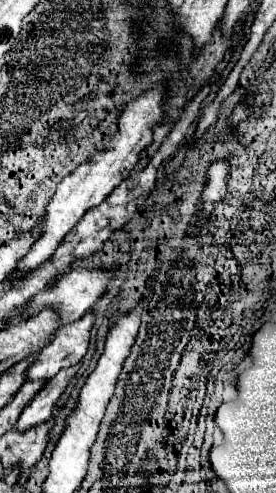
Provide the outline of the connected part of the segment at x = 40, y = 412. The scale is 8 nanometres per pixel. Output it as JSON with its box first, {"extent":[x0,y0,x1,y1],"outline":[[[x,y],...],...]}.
{"extent":[16,368,76,432],"outline":[[[64,368],[60,370],[50,382],[44,384],[44,388],[32,398],[32,402],[22,410],[18,422],[16,422],[16,430],[18,432],[26,432],[42,422],[46,422],[52,412],[54,412],[54,406],[60,398],[60,394],[64,392],[64,388],[68,386],[68,380],[74,376],[76,368]]]}

